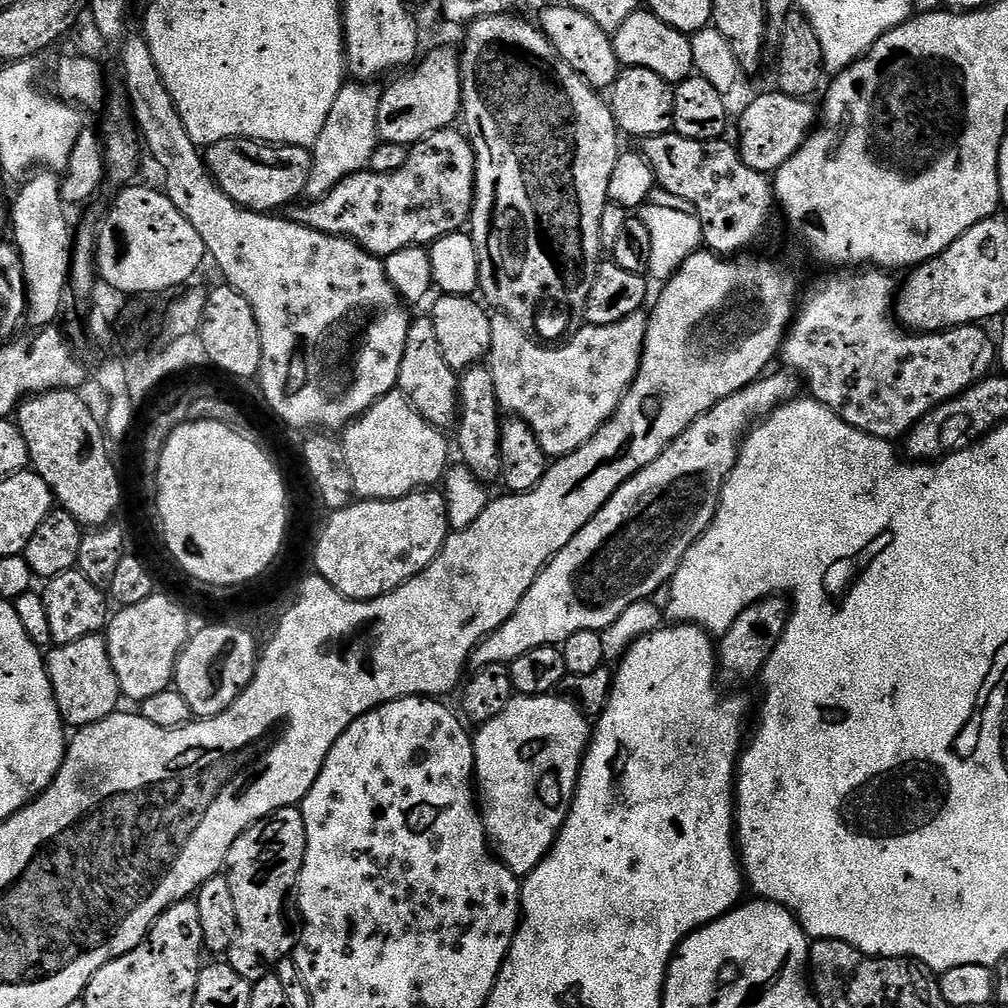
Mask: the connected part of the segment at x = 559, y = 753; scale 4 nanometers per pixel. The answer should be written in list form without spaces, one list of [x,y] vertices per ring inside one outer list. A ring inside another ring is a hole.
[[[549,694],[547,696],[517,695],[510,702],[510,706],[506,706],[506,710],[502,710],[502,714],[498,714],[498,718],[479,725],[477,732],[480,733],[475,733],[472,742],[474,758],[476,759],[474,780],[479,788],[478,807],[484,817],[484,830],[490,837],[490,844],[494,849],[495,855],[518,878],[526,878],[531,872],[535,871],[537,866],[547,858],[548,853],[552,851],[552,848],[556,845],[556,839],[560,837],[560,832],[568,821],[568,814],[572,811],[576,785],[578,783],[578,770],[584,765],[584,758],[590,743],[589,717],[585,716],[583,711],[571,699],[565,698],[560,694]]]

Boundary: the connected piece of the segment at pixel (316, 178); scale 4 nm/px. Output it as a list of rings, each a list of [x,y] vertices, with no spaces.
[[[348,82],[340,89],[334,106],[326,118],[322,134],[318,134],[316,143],[310,151],[312,169],[309,174],[306,196],[309,201],[319,202],[334,190],[346,178],[365,171],[378,143],[378,106],[380,105],[379,87],[368,82]]]

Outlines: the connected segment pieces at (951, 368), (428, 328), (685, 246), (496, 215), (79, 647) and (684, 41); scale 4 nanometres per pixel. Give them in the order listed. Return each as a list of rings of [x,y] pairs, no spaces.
[[[875,266],[865,267],[863,270],[832,270],[829,276],[824,276],[812,288],[812,293],[808,297],[803,297],[798,311],[789,327],[788,335],[784,338],[782,345],[783,367],[791,370],[806,385],[807,395],[811,399],[818,401],[822,406],[826,406],[842,422],[870,434],[874,438],[882,438],[889,442],[899,441],[907,437],[908,433],[916,428],[928,414],[935,408],[947,404],[956,396],[961,396],[967,388],[973,388],[980,380],[984,380],[997,367],[998,364],[998,344],[995,339],[988,337],[987,327],[980,324],[966,324],[958,328],[945,328],[942,332],[925,332],[923,334],[913,334],[909,329],[901,326],[895,315],[894,305],[898,295],[898,280],[896,284],[895,275],[881,270]]]
[[[424,314],[411,321],[406,334],[406,350],[402,350],[399,391],[436,428],[448,430],[457,423],[460,410],[460,380],[458,374],[442,358],[442,346],[438,346],[438,334],[434,330],[431,315]]]
[[[659,186],[652,192],[648,203],[639,209],[638,219],[650,230],[652,245],[650,246],[650,266],[647,275],[653,281],[671,280],[693,254],[701,251],[704,244],[704,227],[700,225],[700,220],[695,214],[694,205],[686,202],[686,198],[678,198],[678,194],[670,194]]]
[[[505,14],[502,16],[484,16],[480,20],[474,20],[471,24],[467,25],[466,32],[468,37],[464,40],[464,52],[459,53],[460,57],[460,78],[464,81],[462,86],[462,94],[464,95],[464,102],[462,105],[462,124],[466,129],[466,135],[472,142],[472,148],[476,152],[476,197],[472,199],[472,215],[470,217],[470,235],[474,246],[478,250],[478,270],[480,271],[480,286],[479,291],[484,292],[483,299],[487,301],[497,313],[506,315],[511,318],[515,324],[520,325],[525,330],[532,330],[536,327],[536,316],[540,312],[542,305],[545,302],[551,302],[556,306],[566,306],[569,304],[570,307],[579,309],[588,300],[590,294],[590,286],[594,286],[594,278],[596,277],[596,271],[600,269],[602,263],[602,249],[600,246],[600,235],[602,234],[602,210],[610,203],[608,199],[608,191],[610,190],[610,174],[614,174],[614,166],[620,158],[622,151],[622,133],[619,128],[616,127],[616,119],[612,113],[612,105],[607,99],[604,100],[597,89],[592,88],[582,78],[582,74],[578,74],[578,70],[574,70],[574,66],[570,66],[570,62],[566,62],[566,58],[562,58],[562,54],[558,54],[558,50],[554,50],[554,46],[546,38],[546,34],[541,32],[539,27],[535,23],[532,24],[528,20],[523,20],[522,17],[516,16],[520,14]]]
[[[103,635],[78,638],[78,642],[69,644],[57,644],[47,653],[46,663],[56,705],[69,729],[79,730],[102,722],[102,718],[111,716],[121,707],[118,674],[114,674],[108,641]]]
[[[650,10],[633,13],[612,36],[612,45],[624,68],[654,70],[654,74],[673,86],[693,75],[694,50],[691,39],[685,33],[674,30],[674,26],[662,22],[662,18],[658,18]]]

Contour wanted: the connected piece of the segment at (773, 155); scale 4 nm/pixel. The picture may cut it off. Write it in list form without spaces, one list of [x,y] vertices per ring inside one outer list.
[[[773,90],[764,92],[757,100],[748,104],[748,109],[740,116],[740,140],[738,139],[738,151],[742,162],[750,166],[750,170],[758,170],[765,174],[774,174],[792,155],[808,141],[818,124],[818,108],[812,105],[811,99],[799,100],[793,96],[787,96],[785,92]]]

